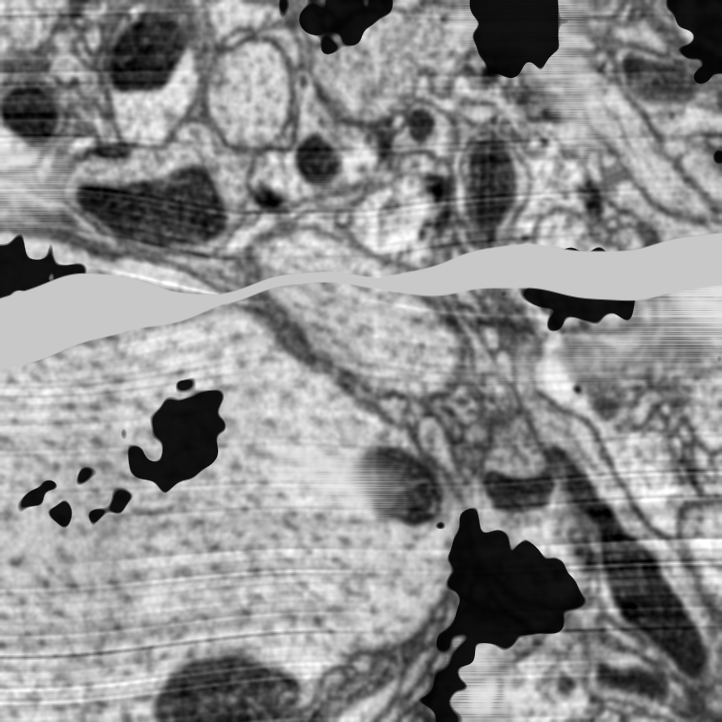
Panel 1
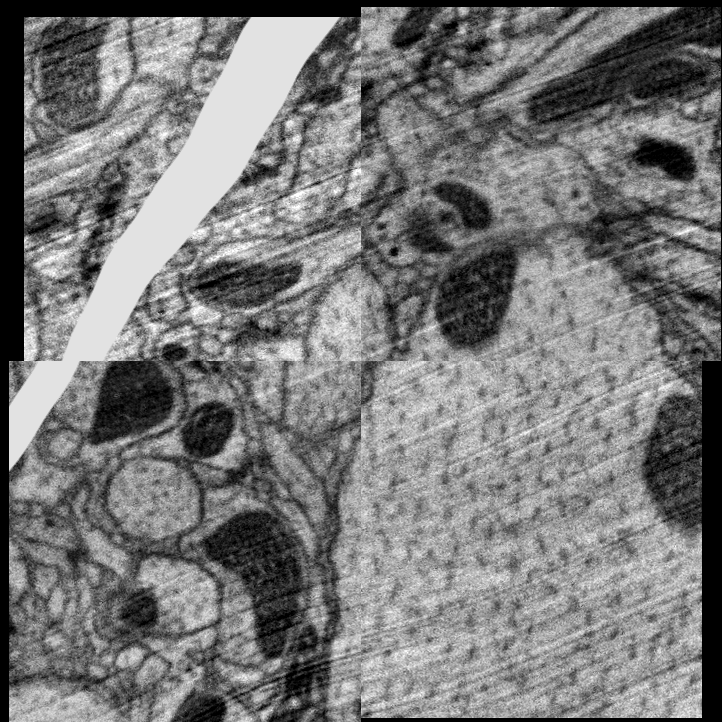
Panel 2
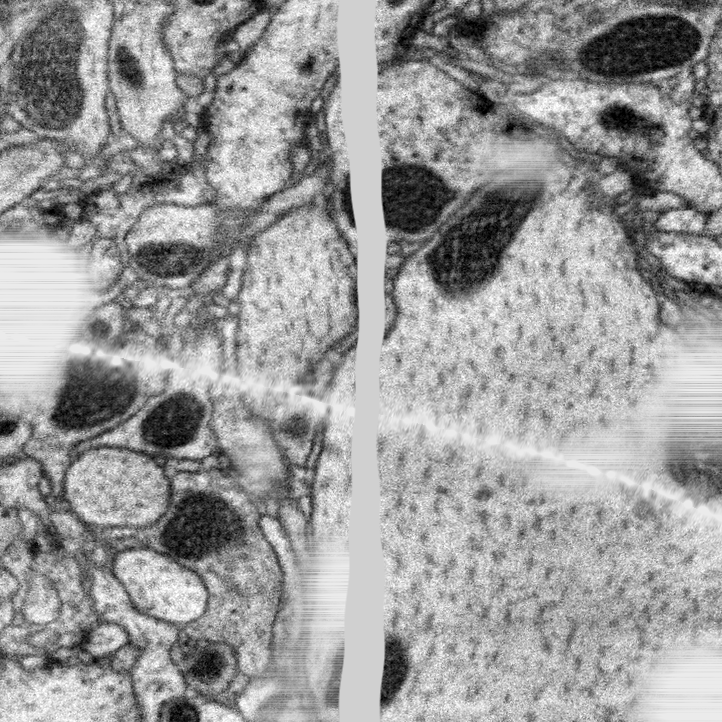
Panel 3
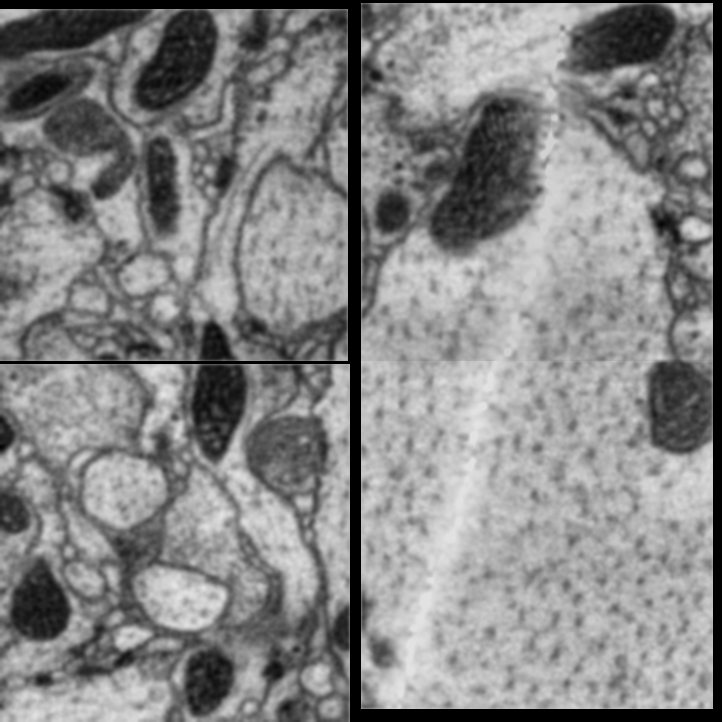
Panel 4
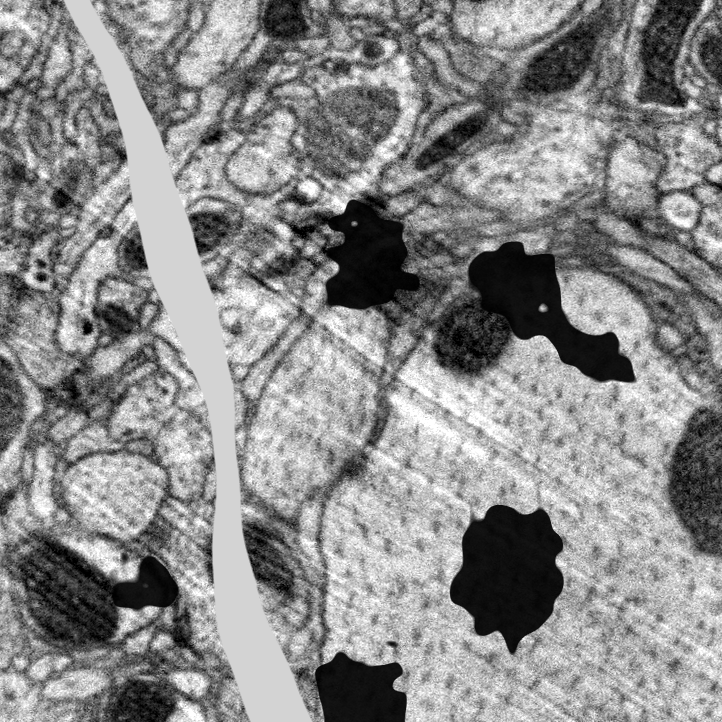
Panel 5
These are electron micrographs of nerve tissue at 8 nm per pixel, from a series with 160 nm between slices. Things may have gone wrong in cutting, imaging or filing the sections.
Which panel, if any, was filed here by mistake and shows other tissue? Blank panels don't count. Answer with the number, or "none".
none

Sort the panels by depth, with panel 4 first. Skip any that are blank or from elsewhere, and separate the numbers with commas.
4, 3, 2, 1, 5

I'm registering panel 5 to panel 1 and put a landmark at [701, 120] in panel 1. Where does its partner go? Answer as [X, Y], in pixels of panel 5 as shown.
[123, 36]

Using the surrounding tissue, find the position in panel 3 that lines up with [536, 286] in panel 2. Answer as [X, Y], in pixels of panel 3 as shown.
[526, 266]

